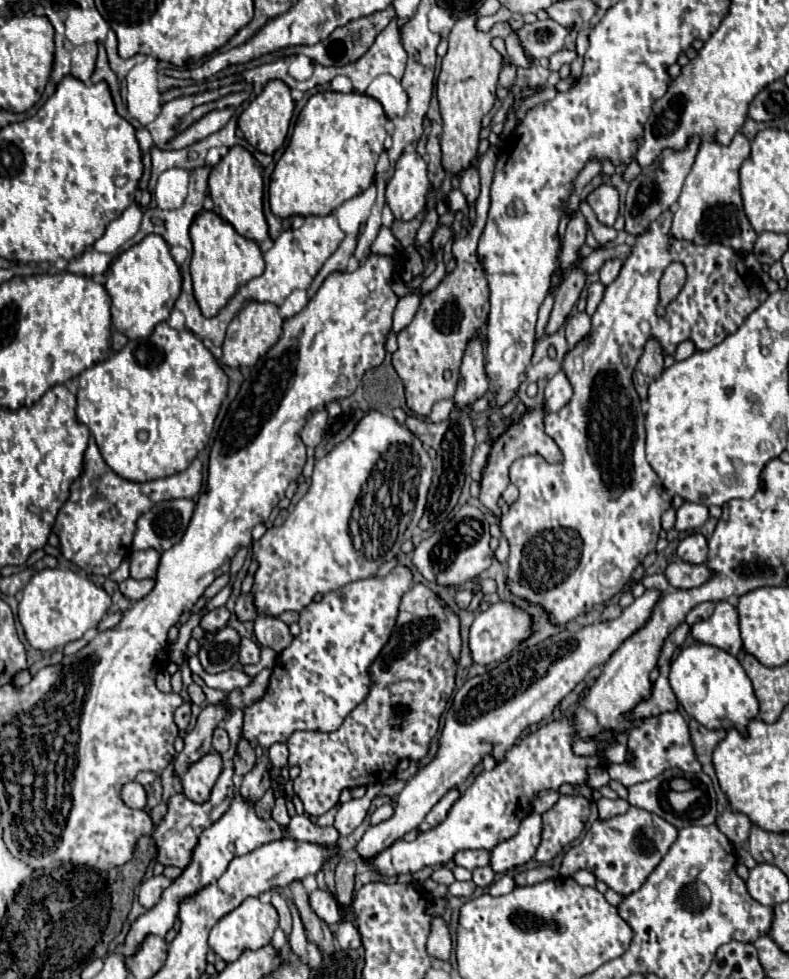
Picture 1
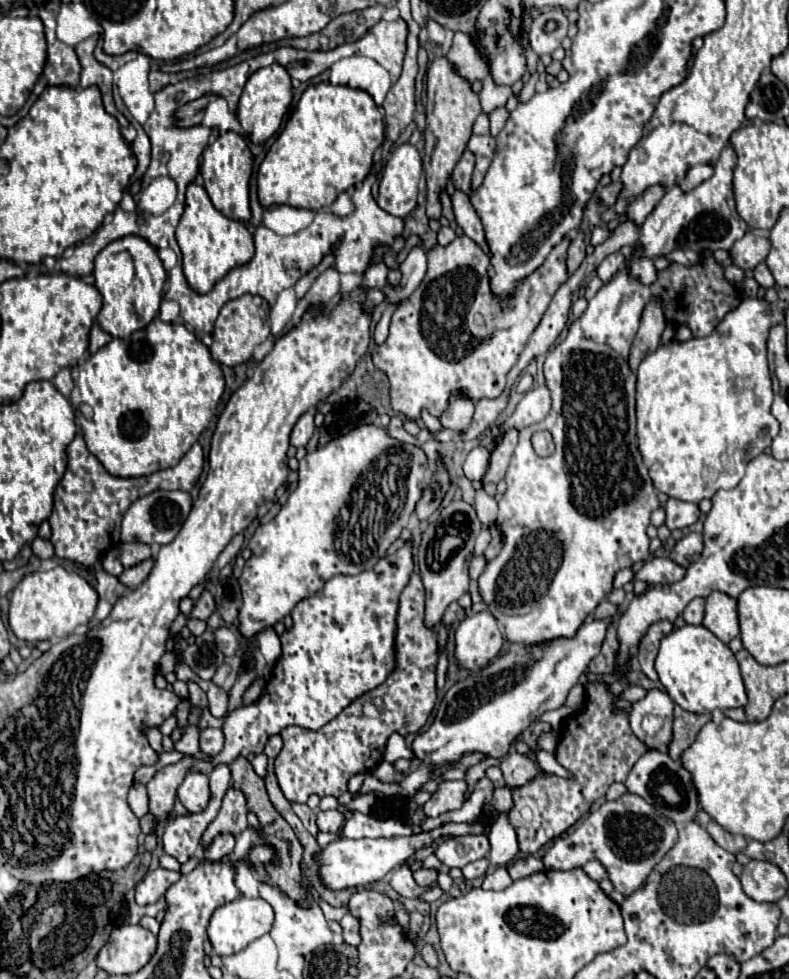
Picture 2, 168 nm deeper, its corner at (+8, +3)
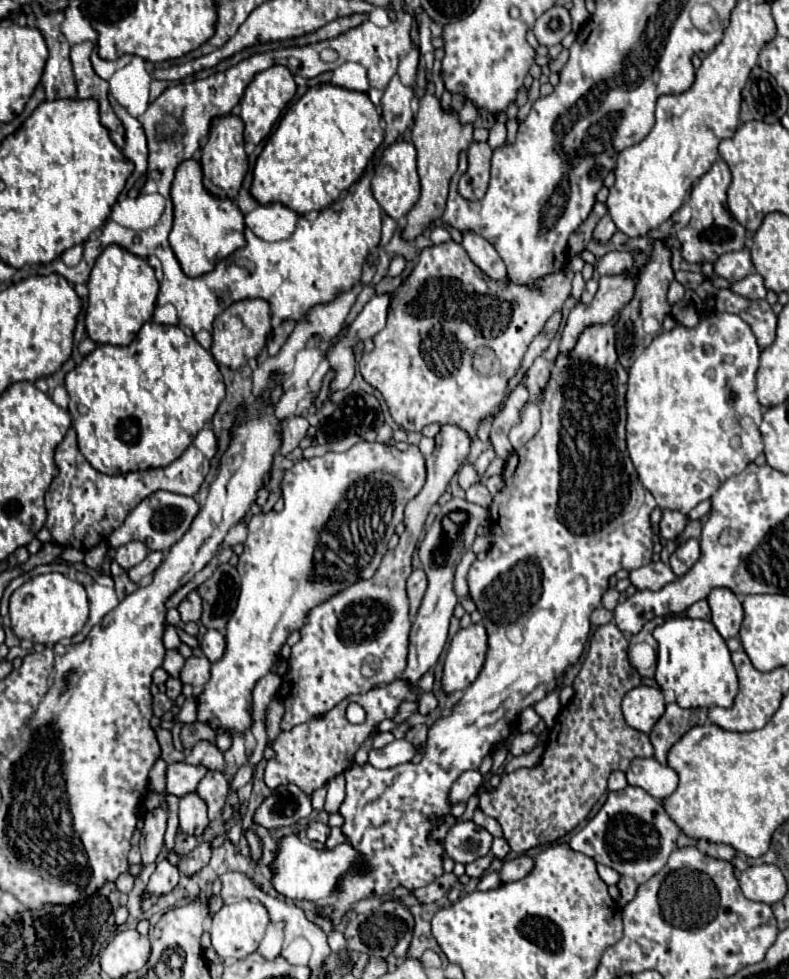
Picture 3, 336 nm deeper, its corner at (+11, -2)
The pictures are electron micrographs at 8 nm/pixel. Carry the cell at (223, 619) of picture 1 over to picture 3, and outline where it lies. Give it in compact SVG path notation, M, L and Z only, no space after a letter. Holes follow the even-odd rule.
M191 592L181 604L179 604L179 612L181 612L181 620L183 622L199 622L201 614L203 614L203 606L201 606L201 596L197 592Z

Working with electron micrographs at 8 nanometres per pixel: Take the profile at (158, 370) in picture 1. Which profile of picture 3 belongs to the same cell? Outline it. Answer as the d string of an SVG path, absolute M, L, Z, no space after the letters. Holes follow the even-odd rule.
M147 322L129 346L97 346L65 376L65 388L71 398L69 414L77 432L79 450L95 470L107 476L161 468L175 462L197 432L211 424L217 406L225 398L223 376L211 352L181 328L155 322Z

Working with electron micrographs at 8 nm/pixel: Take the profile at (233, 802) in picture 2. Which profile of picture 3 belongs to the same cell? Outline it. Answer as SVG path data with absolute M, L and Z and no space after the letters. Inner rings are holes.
M207 840L207 842L201 842L201 844L199 844L195 850L191 850L189 854L181 856L181 860L179 860L179 870L181 870L181 874L191 876L191 874L199 872L199 870L209 862L209 858L211 858L211 842Z

